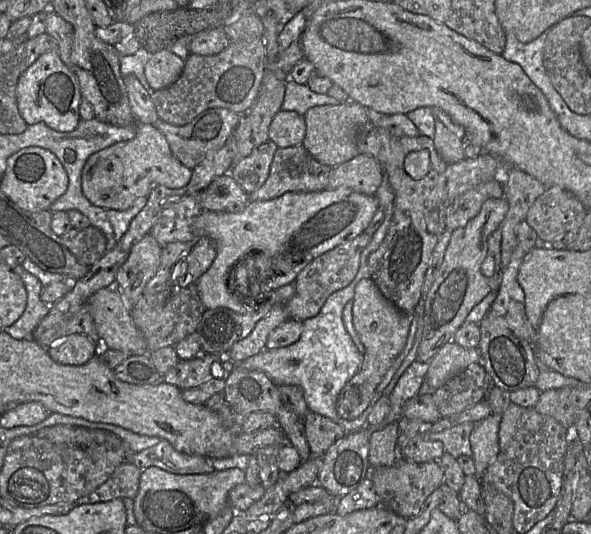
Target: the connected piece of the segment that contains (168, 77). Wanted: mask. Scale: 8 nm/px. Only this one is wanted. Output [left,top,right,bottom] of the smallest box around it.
[144,49,184,91]

